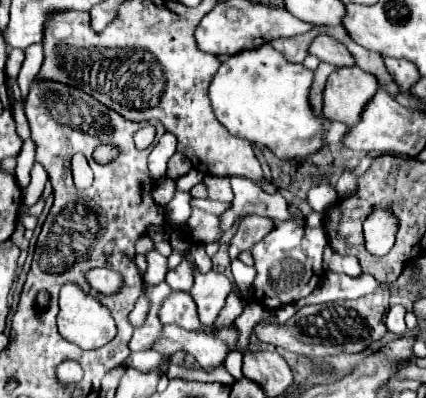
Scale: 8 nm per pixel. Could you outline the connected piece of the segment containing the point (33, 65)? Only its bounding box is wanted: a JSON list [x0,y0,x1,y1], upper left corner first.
[18,43,44,100]

